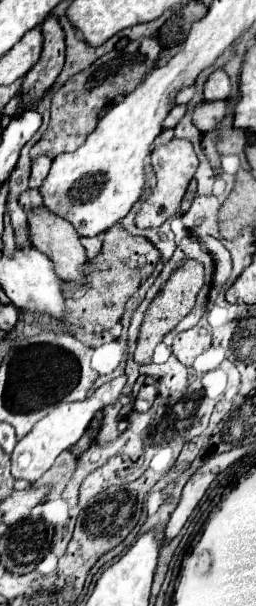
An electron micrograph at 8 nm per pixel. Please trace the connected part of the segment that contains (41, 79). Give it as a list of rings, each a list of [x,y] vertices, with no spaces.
[[[48,17],[42,23],[42,35],[44,35],[44,47],[40,53],[40,63],[28,71],[22,83],[22,107],[30,109],[32,103],[36,103],[54,83],[58,73],[64,65],[64,31],[56,17]]]

